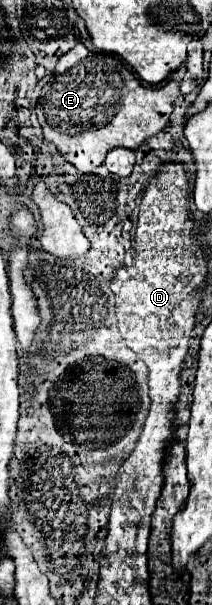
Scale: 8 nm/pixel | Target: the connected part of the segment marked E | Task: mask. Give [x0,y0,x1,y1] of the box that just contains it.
[37,44,179,170]

